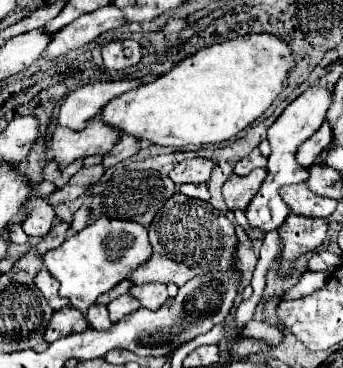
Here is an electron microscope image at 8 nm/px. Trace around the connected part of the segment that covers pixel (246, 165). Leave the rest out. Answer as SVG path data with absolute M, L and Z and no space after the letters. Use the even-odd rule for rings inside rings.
M253 149L249 155L245 155L243 159L237 161L237 165L235 165L235 173L237 173L237 175L247 175L247 173L251 173L253 169L257 169L257 167L265 167L265 165L267 165L267 157L261 155L259 149Z

